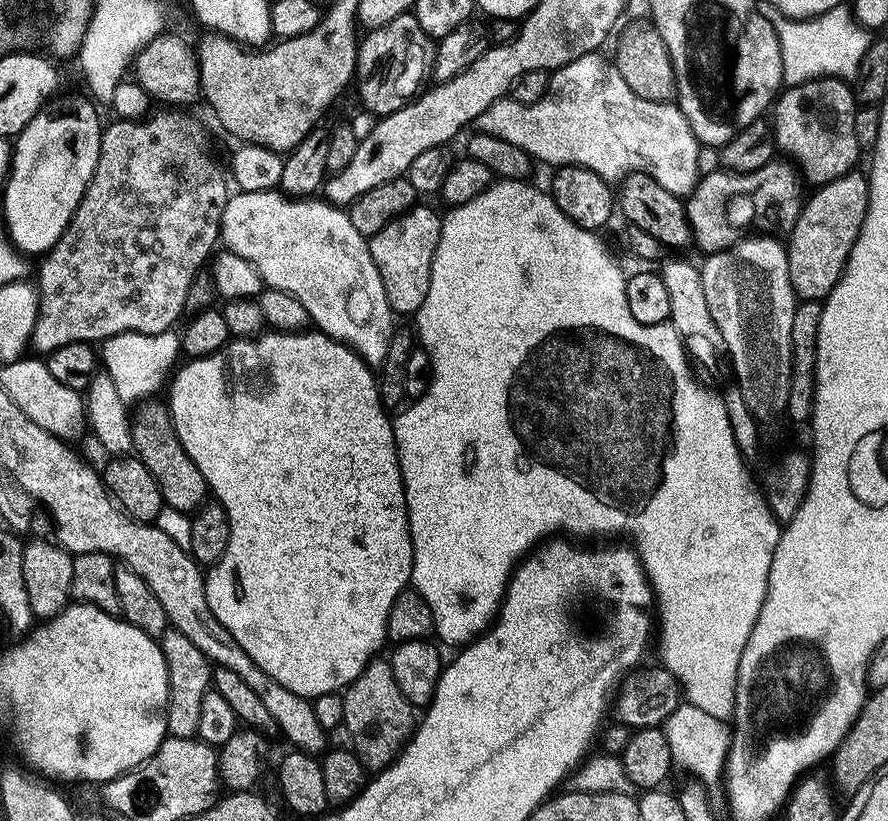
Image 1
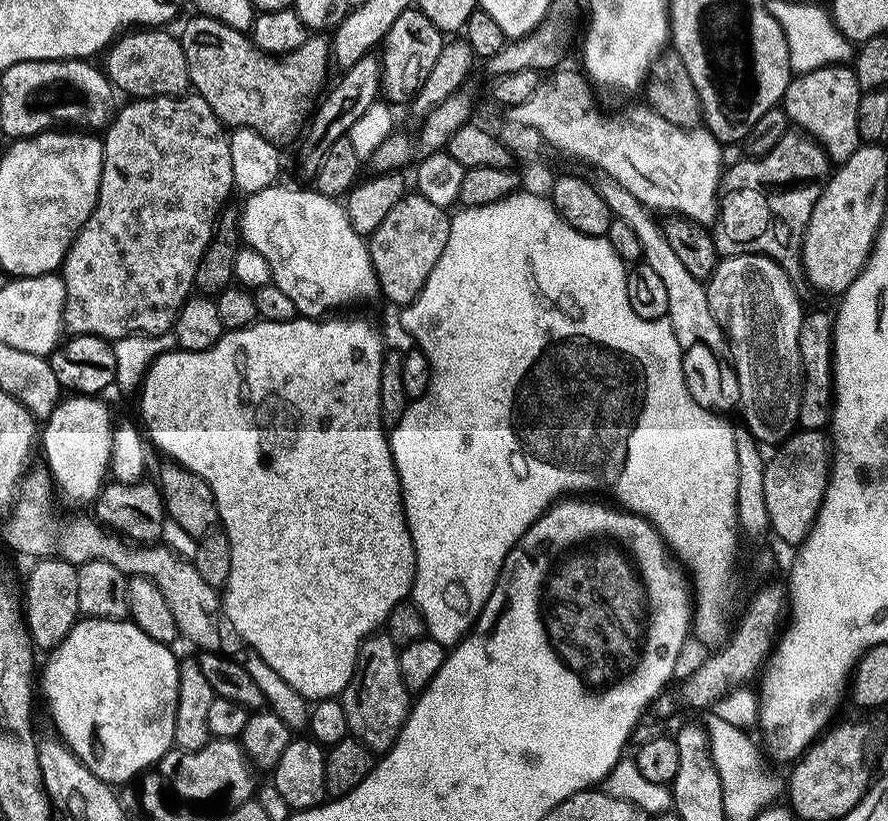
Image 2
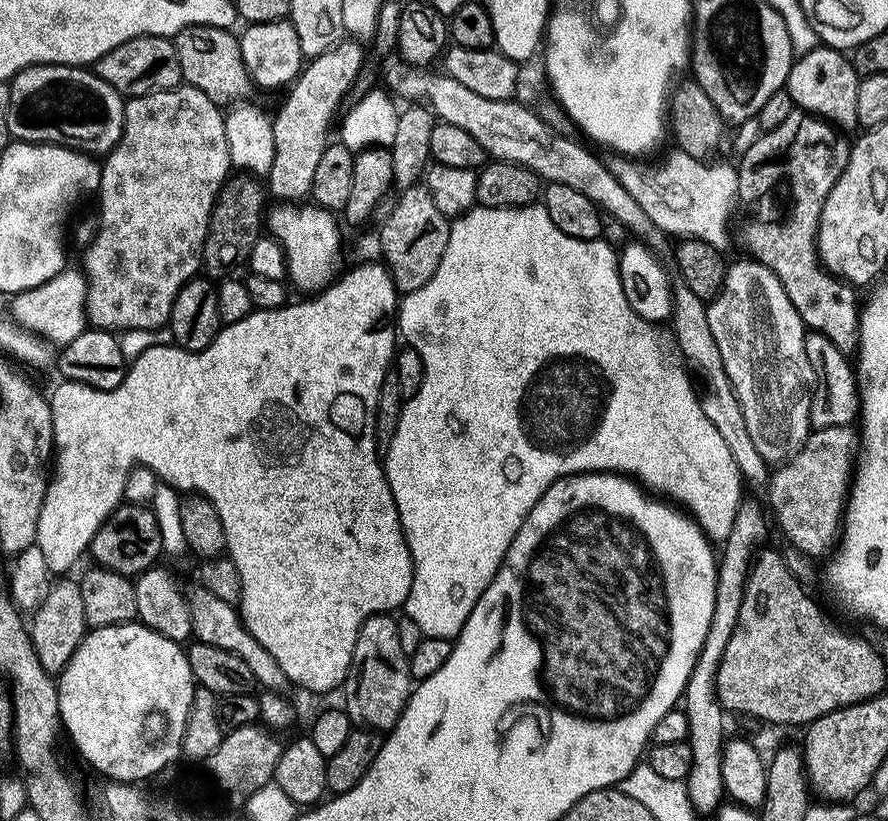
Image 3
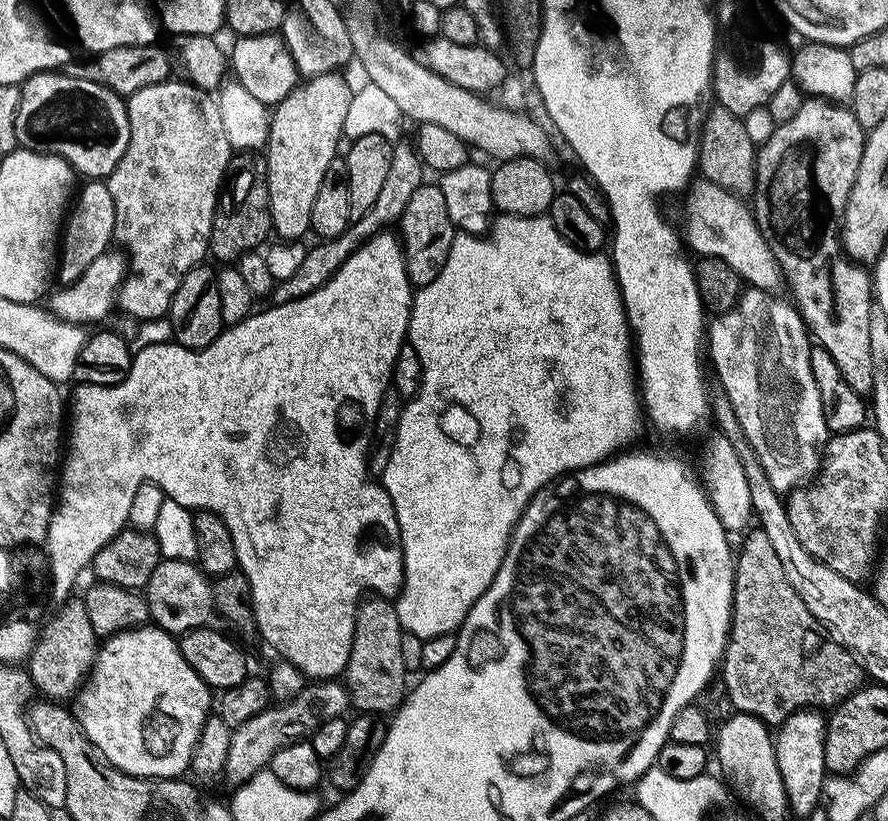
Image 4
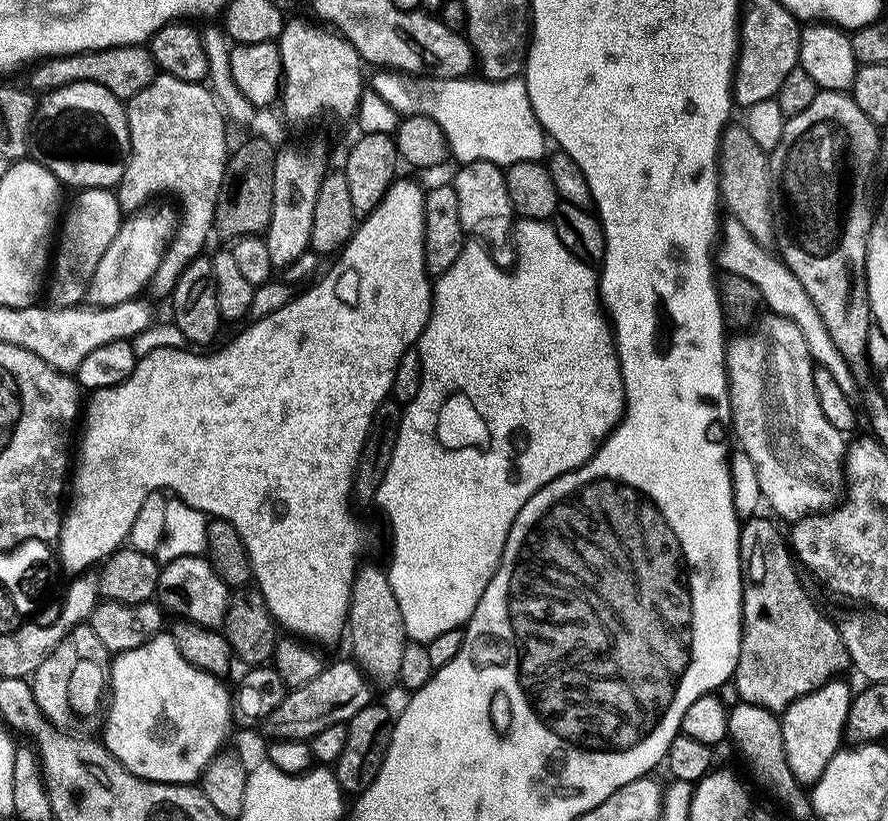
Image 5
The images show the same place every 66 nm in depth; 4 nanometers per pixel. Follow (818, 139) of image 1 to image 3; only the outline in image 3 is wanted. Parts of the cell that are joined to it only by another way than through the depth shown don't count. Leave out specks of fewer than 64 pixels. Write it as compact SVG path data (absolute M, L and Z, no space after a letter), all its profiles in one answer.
M817 46L812 52L803 53L793 63L788 75L786 91L799 111L827 120L841 133L849 134L848 132L857 131L860 128L858 86L861 79L851 59L843 51L827 46Z

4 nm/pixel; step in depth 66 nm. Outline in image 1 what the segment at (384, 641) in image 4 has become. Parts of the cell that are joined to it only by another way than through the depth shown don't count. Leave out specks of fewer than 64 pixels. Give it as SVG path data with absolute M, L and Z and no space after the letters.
M377 658L343 693L346 702L344 728L352 739L351 747L365 769L383 770L391 766L408 746L418 727L418 712L398 690L394 670L387 659Z

